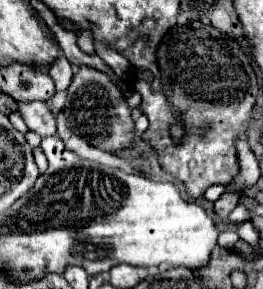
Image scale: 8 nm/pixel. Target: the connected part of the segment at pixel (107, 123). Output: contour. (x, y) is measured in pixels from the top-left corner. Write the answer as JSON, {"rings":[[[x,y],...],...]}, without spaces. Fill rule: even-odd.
{"rings":[[[82,65],[78,73],[72,79],[72,85],[68,87],[68,99],[64,109],[68,127],[74,135],[88,139],[92,147],[98,147],[108,153],[118,153],[122,149],[134,147],[136,131],[134,131],[134,119],[132,109],[128,107],[122,91],[108,79],[108,75]]]}

